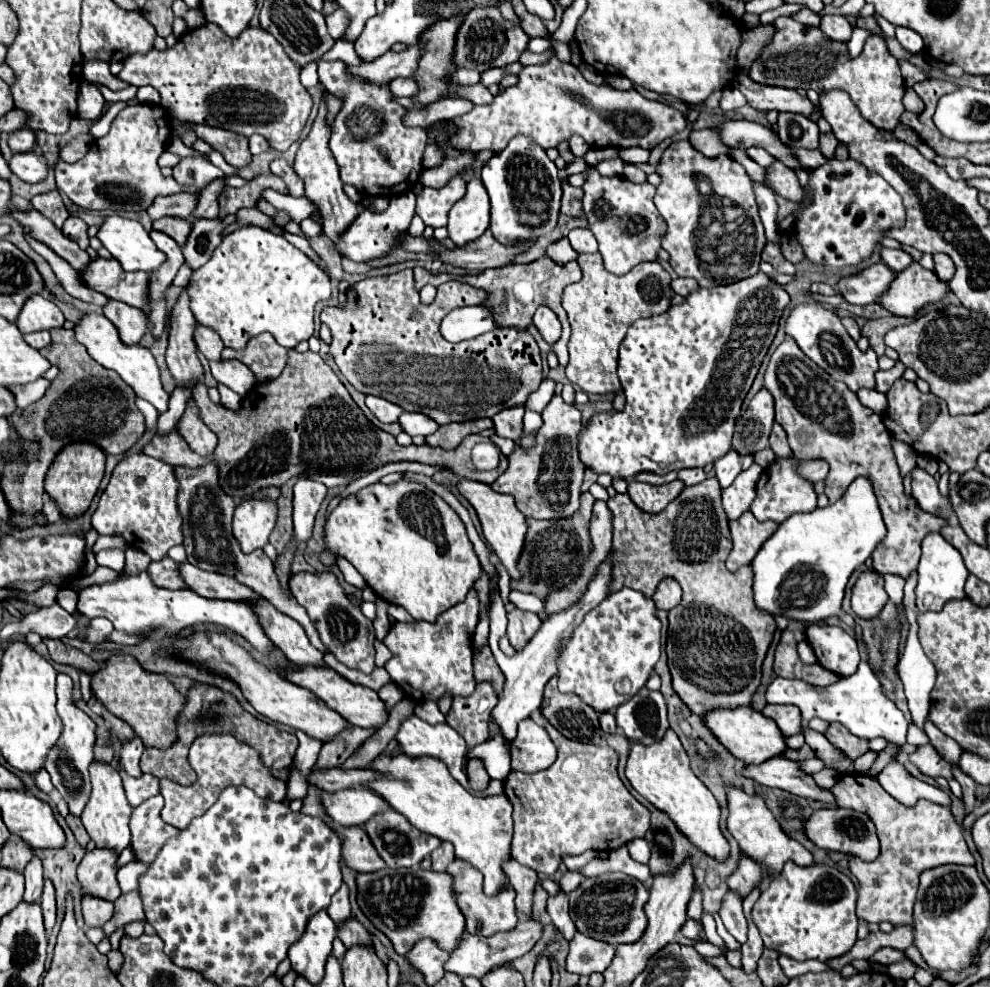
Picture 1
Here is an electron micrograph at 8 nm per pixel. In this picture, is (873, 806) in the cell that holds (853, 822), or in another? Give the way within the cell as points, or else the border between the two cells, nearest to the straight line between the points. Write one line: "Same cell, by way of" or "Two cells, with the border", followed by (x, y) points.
Two cells, with the border (834, 806), (843, 809), (849, 809), (849, 811), (856, 811), (865, 814), (874, 823), (878, 835), (878, 840), (880, 841), (880, 852)

